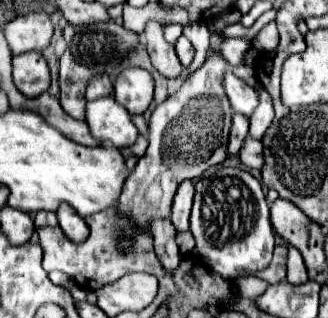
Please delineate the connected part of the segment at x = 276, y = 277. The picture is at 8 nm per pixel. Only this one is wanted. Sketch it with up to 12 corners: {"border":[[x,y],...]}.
{"border":[[276,245],[272,263],[256,273],[268,283],[286,279],[286,245]]}

